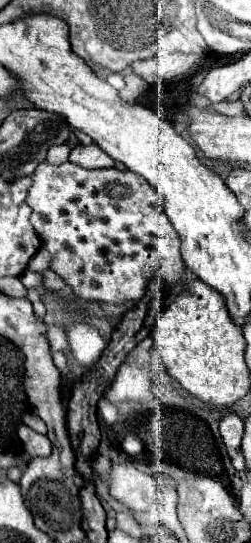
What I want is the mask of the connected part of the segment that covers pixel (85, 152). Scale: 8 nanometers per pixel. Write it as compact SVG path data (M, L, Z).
M95 143L93 145L77 145L71 151L69 161L77 163L77 165L83 165L87 169L109 169L109 167L115 167L115 161Z

